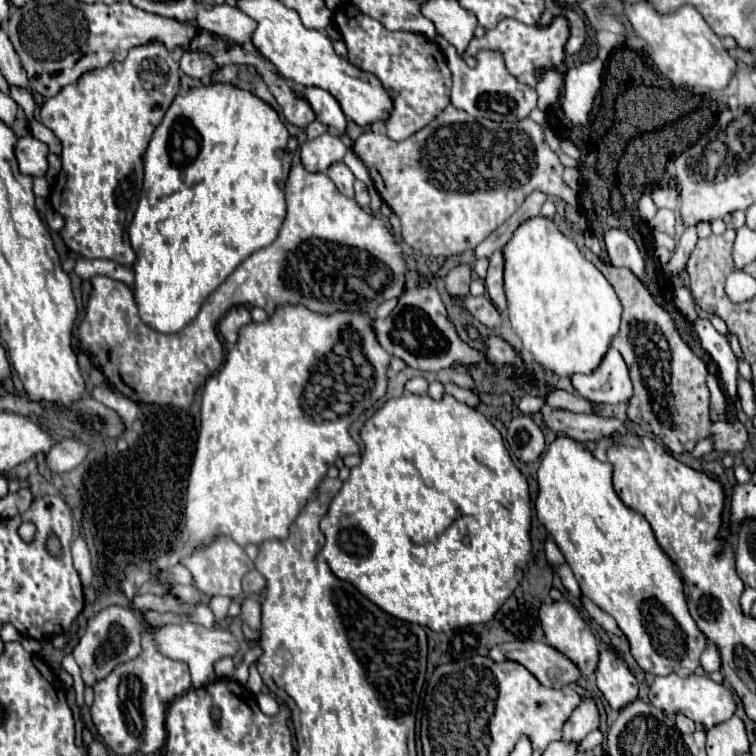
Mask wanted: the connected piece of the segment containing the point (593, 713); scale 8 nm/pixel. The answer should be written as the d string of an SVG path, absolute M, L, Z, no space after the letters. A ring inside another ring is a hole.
M583 698L563 726L563 740L581 740L589 732L597 730L599 722L601 722L601 712L597 702L593 698Z

